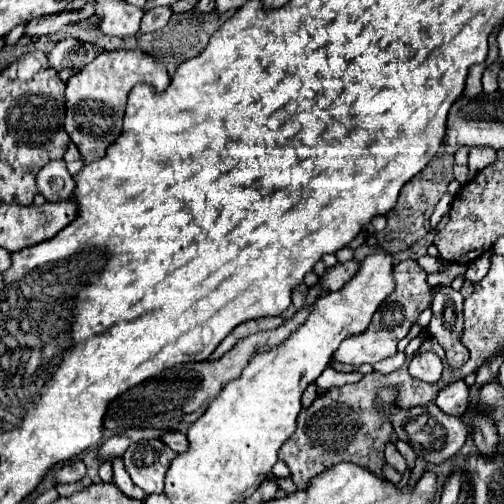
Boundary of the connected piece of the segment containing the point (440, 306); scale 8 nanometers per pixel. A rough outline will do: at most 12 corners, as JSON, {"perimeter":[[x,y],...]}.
{"perimeter":[[436,286],[428,334],[444,348],[448,364],[460,368],[468,350],[464,298]]}

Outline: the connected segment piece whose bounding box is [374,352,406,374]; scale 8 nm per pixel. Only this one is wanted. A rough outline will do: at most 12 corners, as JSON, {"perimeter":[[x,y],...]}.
{"perimeter":[[394,354],[376,362],[374,370],[388,374],[406,362],[406,354]]}

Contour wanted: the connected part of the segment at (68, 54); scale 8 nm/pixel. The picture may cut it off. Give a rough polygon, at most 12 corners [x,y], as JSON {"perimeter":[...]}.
{"perimeter":[[78,38],[60,40],[48,54],[60,80],[80,72],[98,48]]}

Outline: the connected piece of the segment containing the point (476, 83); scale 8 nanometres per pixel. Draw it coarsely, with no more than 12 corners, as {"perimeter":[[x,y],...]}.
{"perimeter":[[486,64],[470,68],[464,96],[482,92],[482,72]]}

